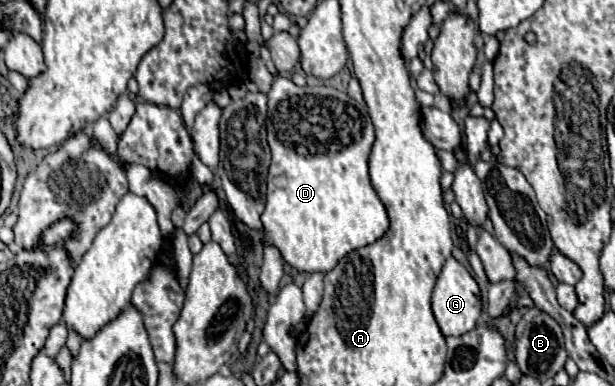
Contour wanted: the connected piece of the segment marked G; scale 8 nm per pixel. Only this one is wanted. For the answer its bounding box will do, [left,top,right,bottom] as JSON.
[432,258,482,336]

